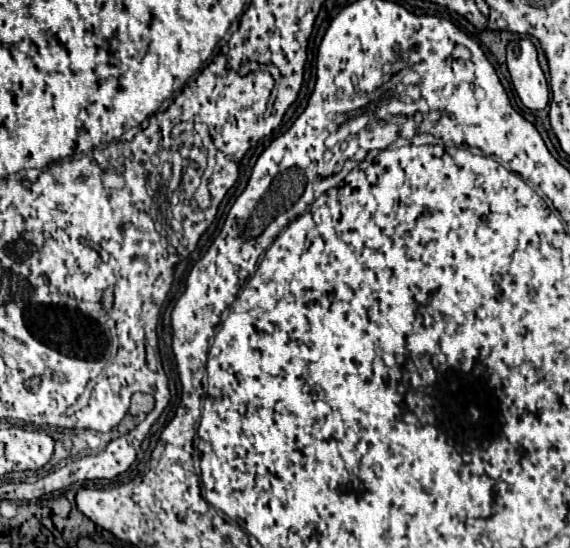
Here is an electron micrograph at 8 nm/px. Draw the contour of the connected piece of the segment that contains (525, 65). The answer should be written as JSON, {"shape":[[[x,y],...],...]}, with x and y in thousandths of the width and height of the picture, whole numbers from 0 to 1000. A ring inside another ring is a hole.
{"shape":[[[909,71],[891,82],[891,133],[912,184],[926,199],[954,199],[961,192],[961,151],[930,71]]]}

